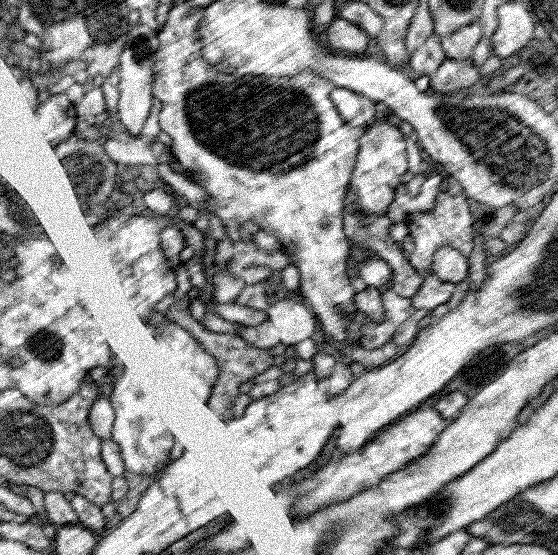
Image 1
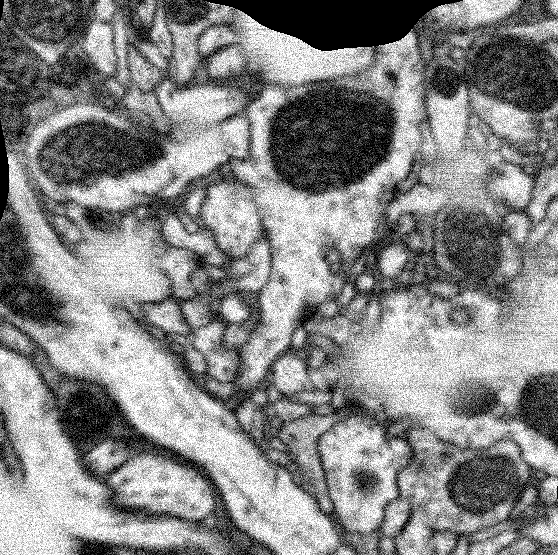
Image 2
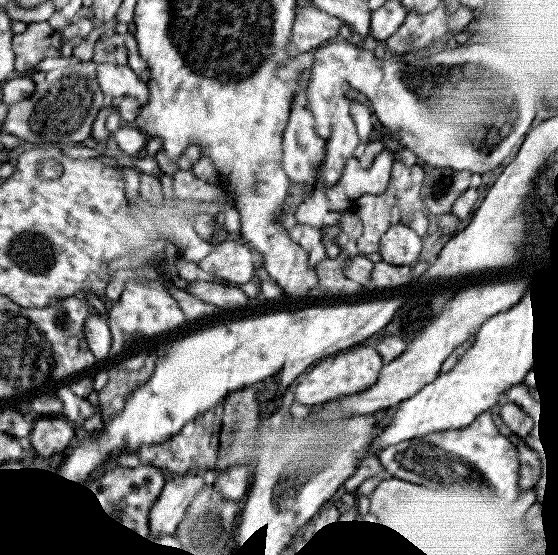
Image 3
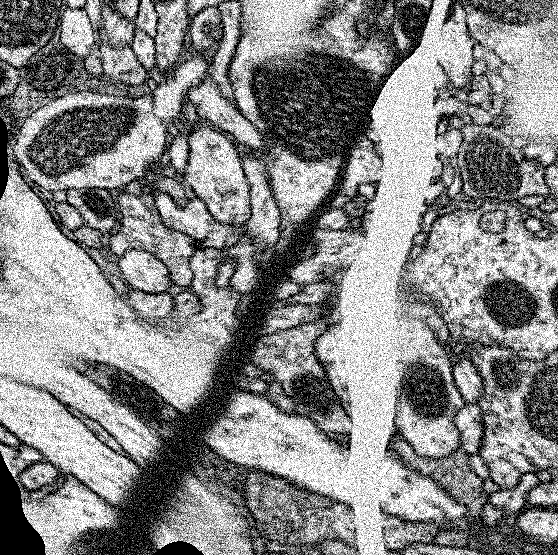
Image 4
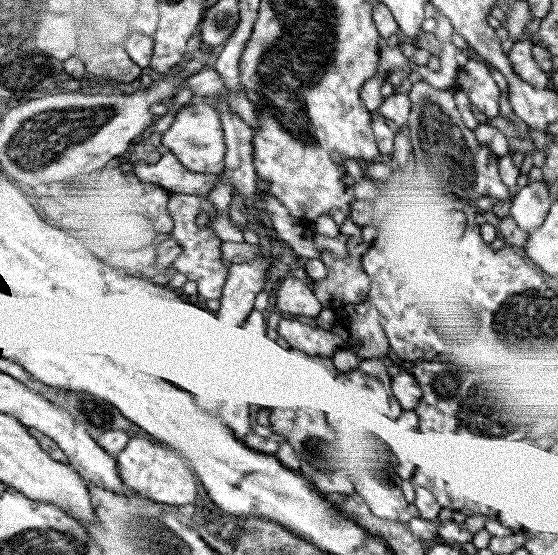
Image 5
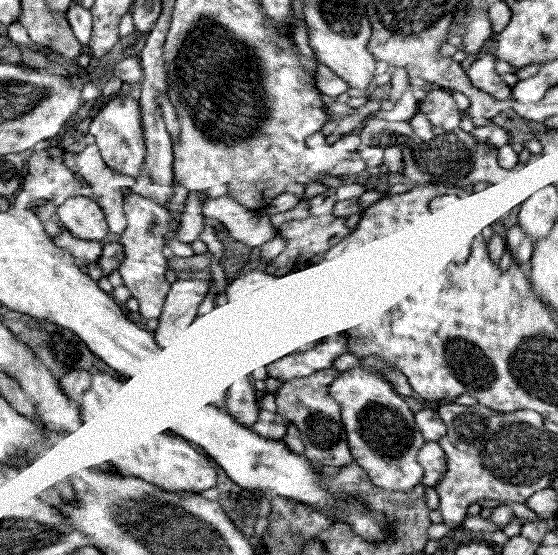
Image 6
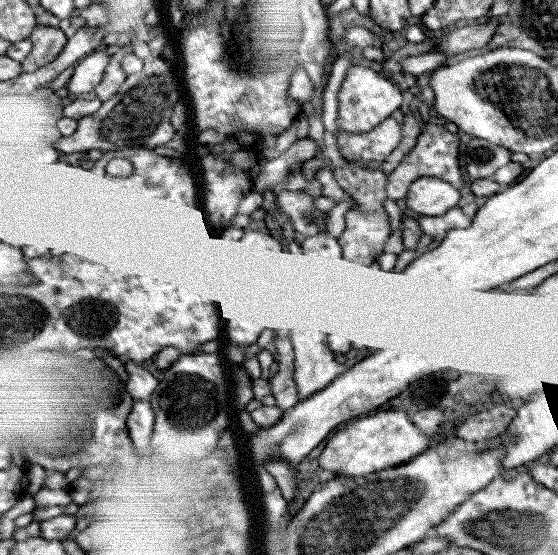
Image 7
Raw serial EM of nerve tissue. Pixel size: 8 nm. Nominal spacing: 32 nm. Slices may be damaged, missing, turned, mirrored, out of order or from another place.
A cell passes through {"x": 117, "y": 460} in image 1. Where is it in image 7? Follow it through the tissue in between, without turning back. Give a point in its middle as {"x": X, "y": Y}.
{"x": 140, "y": 422}

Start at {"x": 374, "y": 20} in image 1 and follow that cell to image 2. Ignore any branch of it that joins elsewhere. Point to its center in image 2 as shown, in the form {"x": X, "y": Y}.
{"x": 213, "y": 38}

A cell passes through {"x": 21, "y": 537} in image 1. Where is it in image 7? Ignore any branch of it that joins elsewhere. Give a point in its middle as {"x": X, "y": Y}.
{"x": 58, "y": 527}

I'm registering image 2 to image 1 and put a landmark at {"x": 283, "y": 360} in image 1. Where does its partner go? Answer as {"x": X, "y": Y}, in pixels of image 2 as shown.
{"x": 270, "y": 428}

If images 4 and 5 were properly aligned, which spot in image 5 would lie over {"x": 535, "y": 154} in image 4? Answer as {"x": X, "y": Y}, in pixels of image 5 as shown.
{"x": 487, "y": 140}

